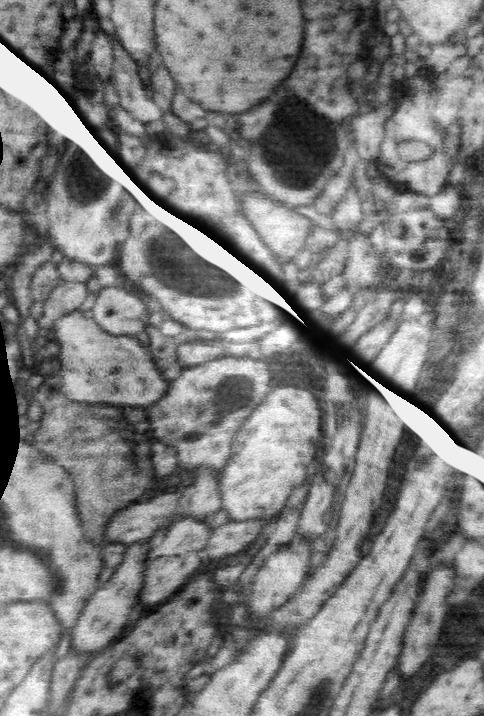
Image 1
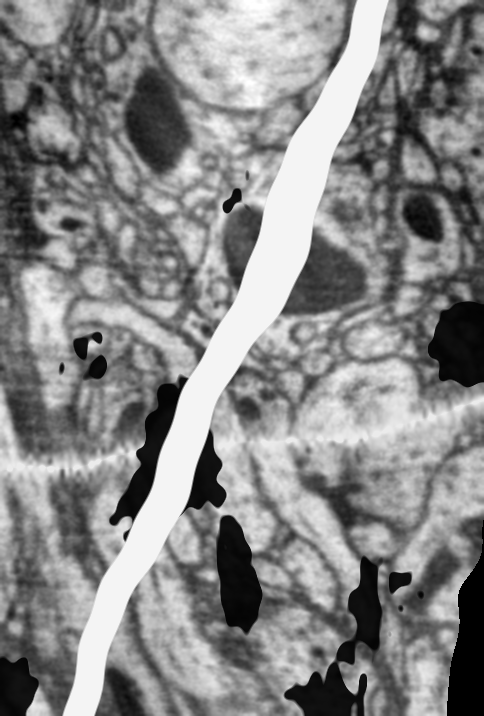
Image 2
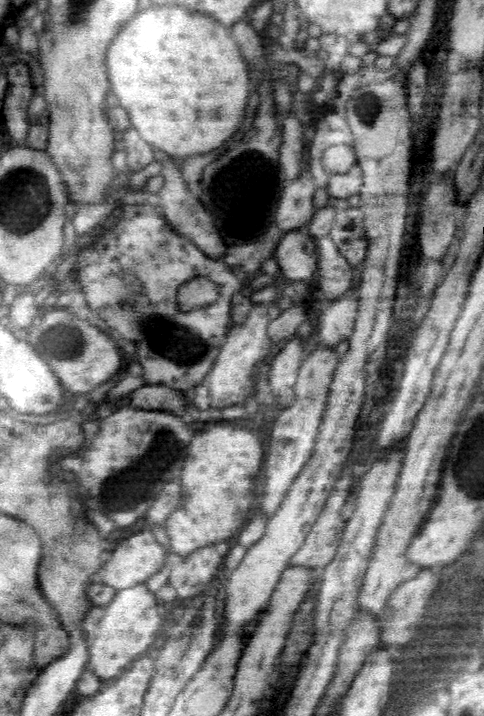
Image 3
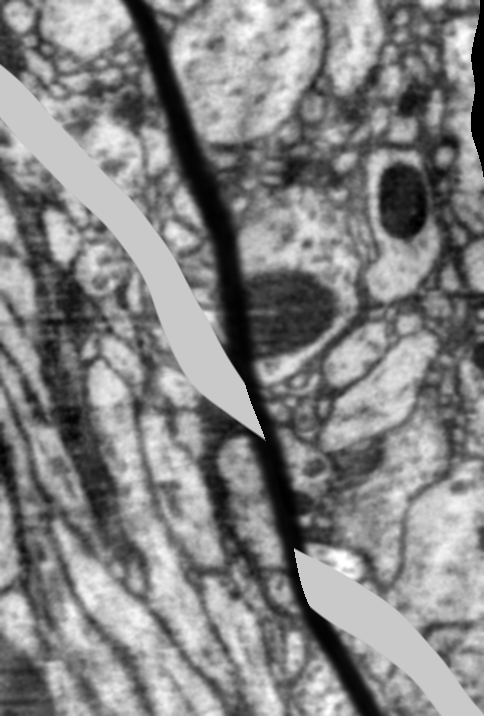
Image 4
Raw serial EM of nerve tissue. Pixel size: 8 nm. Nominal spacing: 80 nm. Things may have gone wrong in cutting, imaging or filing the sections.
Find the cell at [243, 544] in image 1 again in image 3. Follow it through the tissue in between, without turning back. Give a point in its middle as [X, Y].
[191, 575]

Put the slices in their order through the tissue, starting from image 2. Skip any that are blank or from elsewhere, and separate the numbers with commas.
2, 1, 4, 3

